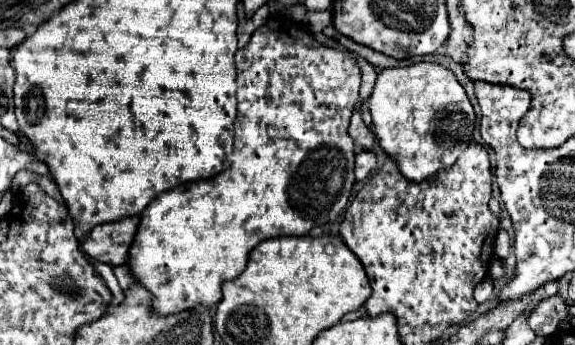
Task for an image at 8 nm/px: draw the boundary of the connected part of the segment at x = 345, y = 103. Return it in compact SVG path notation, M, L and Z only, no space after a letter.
M271 20L269 24L257 28L249 40L249 44L243 50L237 50L235 54L235 68L237 68L237 118L235 118L235 142L233 142L233 162L227 170L221 174L209 178L209 180L197 180L187 182L185 186L177 186L175 190L169 190L165 194L159 194L143 212L139 230L135 234L133 246L129 248L129 272L131 276L151 292L151 310L155 314L179 314L183 310L193 310L199 304L213 306L221 300L221 284L227 280L235 280L247 264L249 252L263 240L275 238L275 236L305 236L311 228L323 226L329 222L335 222L341 212L347 208L351 186L355 184L353 178L353 162L355 162L355 150L353 142L349 142L349 118L353 112L353 106L359 98L359 84L361 84L361 70L357 60L351 54L345 54L337 48L329 48L319 44L315 38L311 38L301 26L293 22L279 22Z

